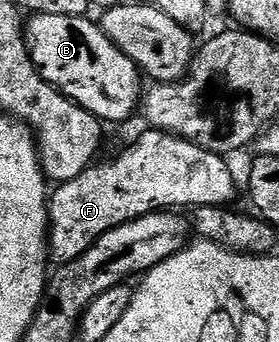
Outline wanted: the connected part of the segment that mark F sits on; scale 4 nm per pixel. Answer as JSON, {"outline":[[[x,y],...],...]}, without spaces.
{"outline":[[[148,128],[124,153],[116,155],[112,161],[100,160],[92,164],[77,179],[69,179],[58,186],[59,189],[50,194],[48,202],[48,246],[52,262],[64,265],[89,251],[101,235],[113,231],[113,227],[121,227],[138,217],[150,213],[171,211],[175,205],[217,205],[227,207],[235,197],[235,177],[227,166],[226,156],[209,151],[198,145],[196,141],[186,141],[172,133],[164,133],[162,129]]]}

